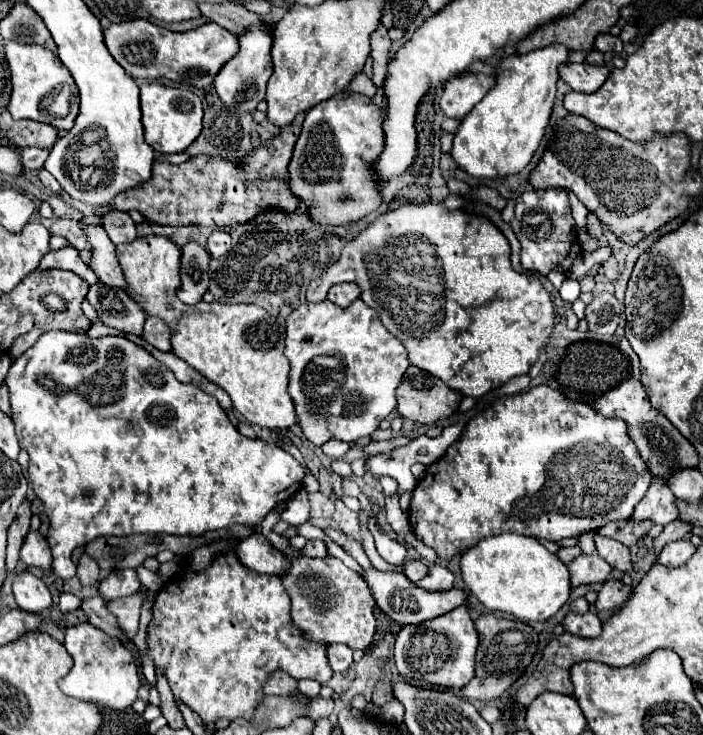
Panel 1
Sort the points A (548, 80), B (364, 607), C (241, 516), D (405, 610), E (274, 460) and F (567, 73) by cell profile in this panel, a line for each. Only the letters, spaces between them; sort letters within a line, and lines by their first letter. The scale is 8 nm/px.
A
B
C E
D
F

